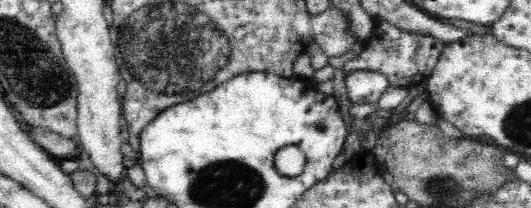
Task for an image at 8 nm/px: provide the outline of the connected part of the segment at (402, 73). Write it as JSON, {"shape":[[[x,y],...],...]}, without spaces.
{"shape":[[[375,18],[372,36],[365,42],[359,55],[344,63],[342,71],[345,76],[352,71],[378,71],[388,80],[392,88],[407,88],[424,83],[434,70],[445,43],[433,36],[421,33],[406,32],[400,27],[388,24]]]}

